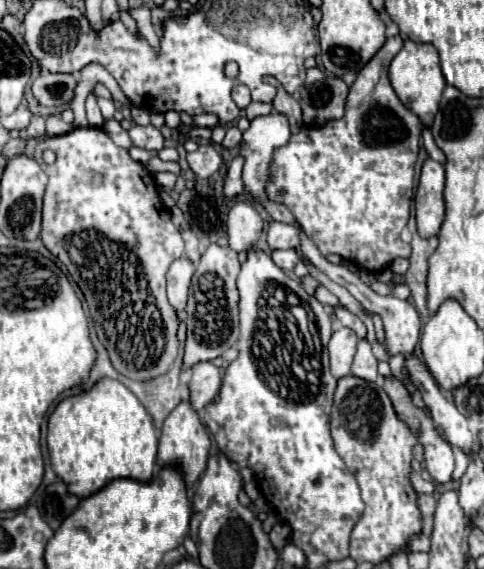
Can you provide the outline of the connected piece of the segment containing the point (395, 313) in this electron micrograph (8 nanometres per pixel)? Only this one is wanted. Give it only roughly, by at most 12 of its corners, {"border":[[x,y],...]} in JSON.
{"border":[[304,233],[304,253],[384,321],[388,355],[410,355],[420,317],[410,301],[382,297],[352,269],[332,265]]}

